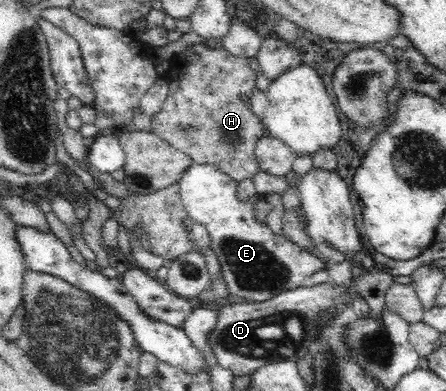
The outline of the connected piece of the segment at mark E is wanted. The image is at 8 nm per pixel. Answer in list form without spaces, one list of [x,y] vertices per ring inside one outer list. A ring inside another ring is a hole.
[[[192,165],[177,184],[180,186],[180,194],[187,214],[192,218],[192,221],[201,223],[209,232],[210,247],[219,259],[231,299],[266,302],[278,294],[305,285],[312,274],[328,267],[329,263],[324,263],[320,258],[303,249],[285,235],[275,234],[266,224],[266,220],[259,222],[254,216],[254,207],[258,203],[257,198],[253,197],[248,202],[239,200],[236,197],[237,183],[231,180],[230,176],[218,171],[216,167]]]

